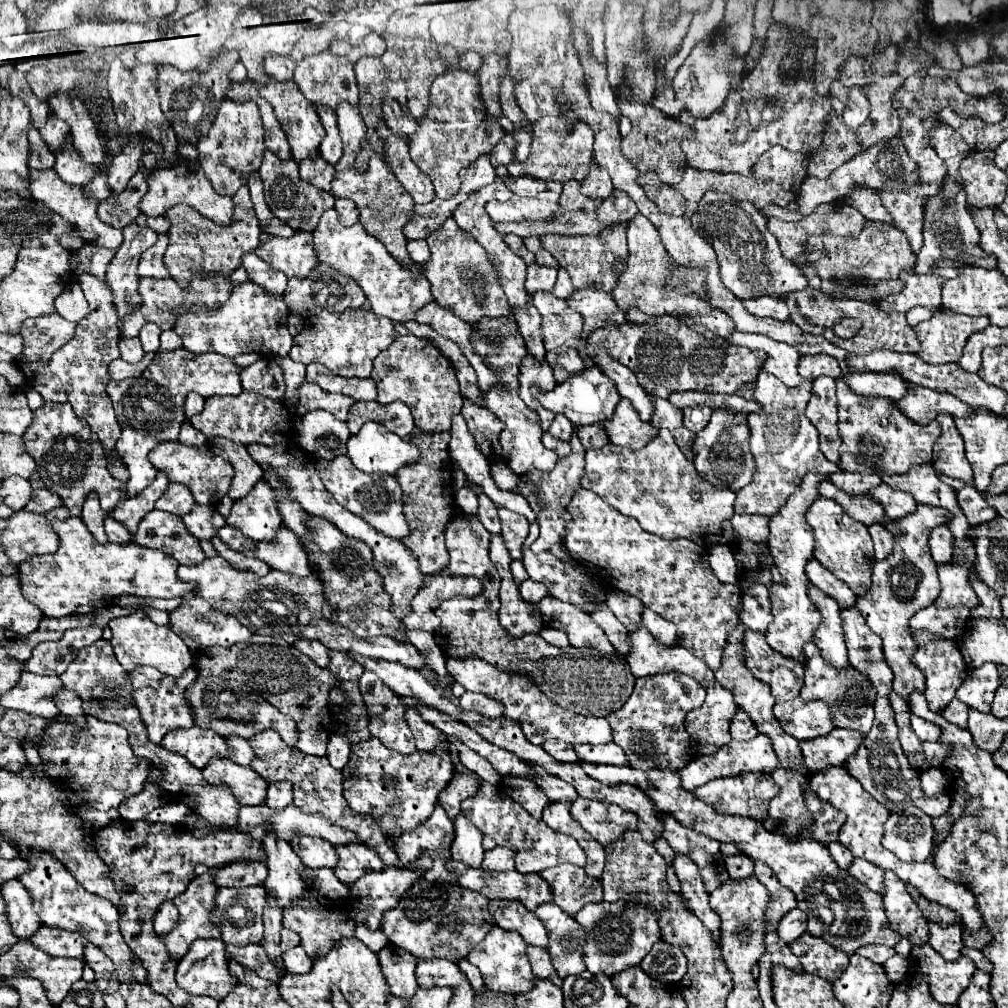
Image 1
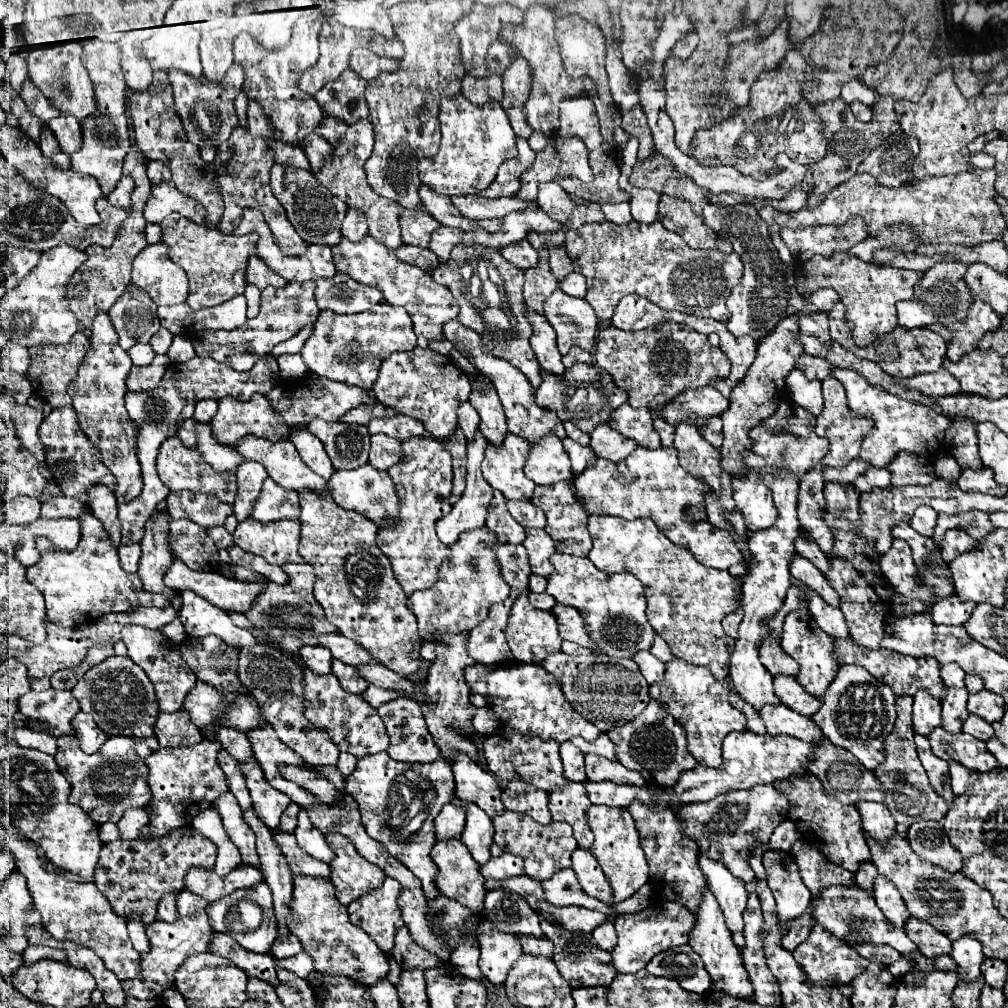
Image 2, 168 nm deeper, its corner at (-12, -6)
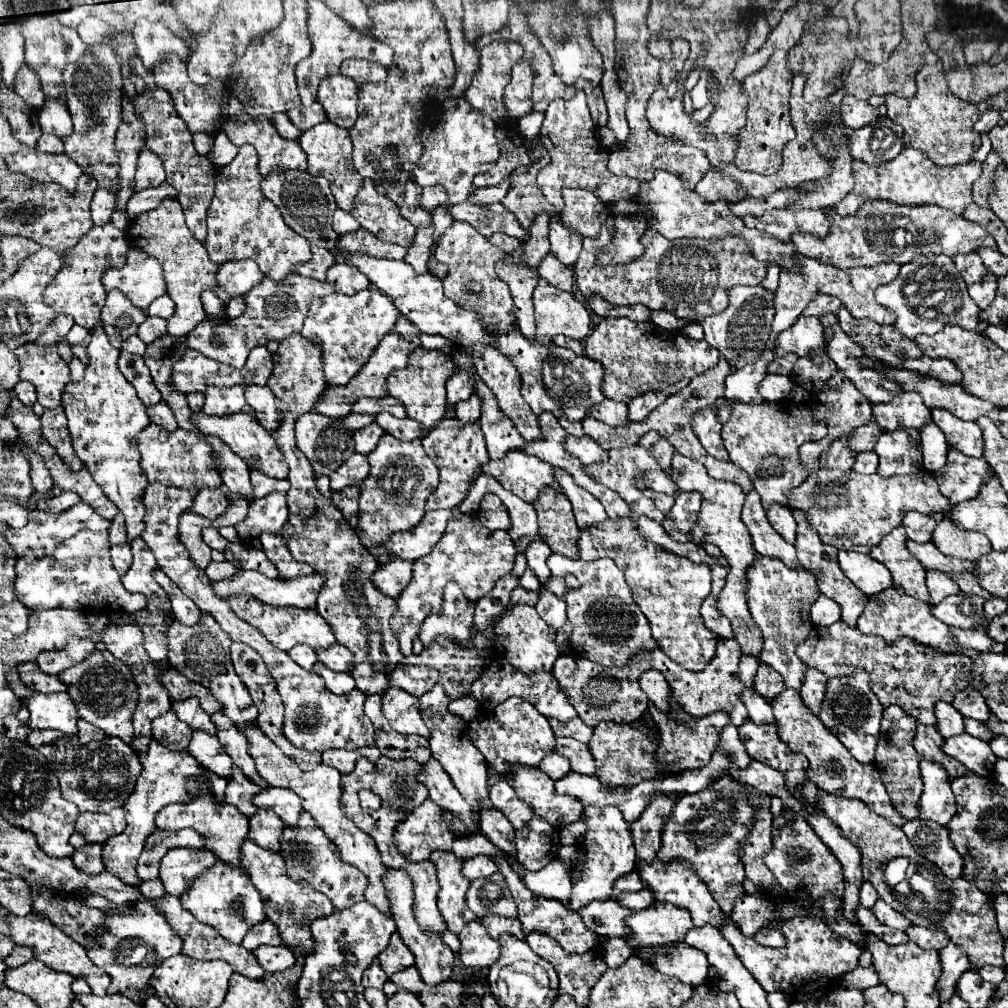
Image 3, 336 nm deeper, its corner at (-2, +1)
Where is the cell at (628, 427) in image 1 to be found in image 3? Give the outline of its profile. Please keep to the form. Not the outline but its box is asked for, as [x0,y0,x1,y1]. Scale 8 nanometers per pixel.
[586,399,626,427]

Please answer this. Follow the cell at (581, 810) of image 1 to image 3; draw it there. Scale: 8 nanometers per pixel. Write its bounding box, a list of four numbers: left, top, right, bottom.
[566,807,636,911]

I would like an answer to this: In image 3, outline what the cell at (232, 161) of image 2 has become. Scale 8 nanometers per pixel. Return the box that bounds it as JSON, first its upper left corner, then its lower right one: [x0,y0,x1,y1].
[204,145,312,281]

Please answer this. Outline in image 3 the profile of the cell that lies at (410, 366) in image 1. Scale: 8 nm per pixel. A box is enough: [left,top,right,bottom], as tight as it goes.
[386,349,454,429]

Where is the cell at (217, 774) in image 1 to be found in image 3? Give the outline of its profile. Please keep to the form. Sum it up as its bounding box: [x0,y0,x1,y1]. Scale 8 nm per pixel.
[186,731,232,779]

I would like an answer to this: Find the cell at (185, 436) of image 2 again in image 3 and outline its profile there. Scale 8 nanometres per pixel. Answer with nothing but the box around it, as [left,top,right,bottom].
[146,401,178,431]

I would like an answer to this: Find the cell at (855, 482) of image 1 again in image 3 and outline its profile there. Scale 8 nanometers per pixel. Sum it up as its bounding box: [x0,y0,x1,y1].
[852,451,878,473]

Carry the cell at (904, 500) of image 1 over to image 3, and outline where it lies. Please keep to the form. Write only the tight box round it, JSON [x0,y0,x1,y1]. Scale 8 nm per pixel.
[902,511,936,543]

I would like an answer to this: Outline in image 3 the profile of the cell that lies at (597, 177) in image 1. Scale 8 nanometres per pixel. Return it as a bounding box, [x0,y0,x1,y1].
[538,91,640,213]

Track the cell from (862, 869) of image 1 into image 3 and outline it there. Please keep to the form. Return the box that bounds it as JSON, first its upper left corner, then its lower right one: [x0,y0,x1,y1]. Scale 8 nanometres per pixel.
[874,899,912,931]

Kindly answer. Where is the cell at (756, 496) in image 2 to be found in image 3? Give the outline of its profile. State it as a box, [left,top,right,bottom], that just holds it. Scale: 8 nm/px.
[740,491,798,567]

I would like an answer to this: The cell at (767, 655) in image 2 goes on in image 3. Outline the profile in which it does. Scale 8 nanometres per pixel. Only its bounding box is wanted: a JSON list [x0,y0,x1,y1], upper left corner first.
[754,665,786,703]

